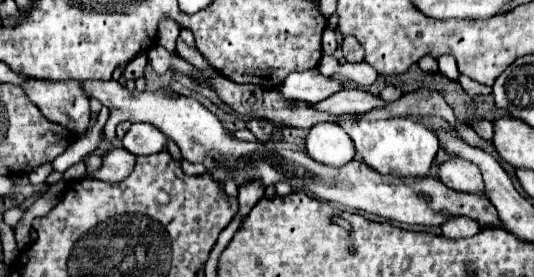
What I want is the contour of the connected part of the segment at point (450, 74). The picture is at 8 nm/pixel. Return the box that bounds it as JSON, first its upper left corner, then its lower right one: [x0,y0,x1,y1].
[438,55,458,79]

